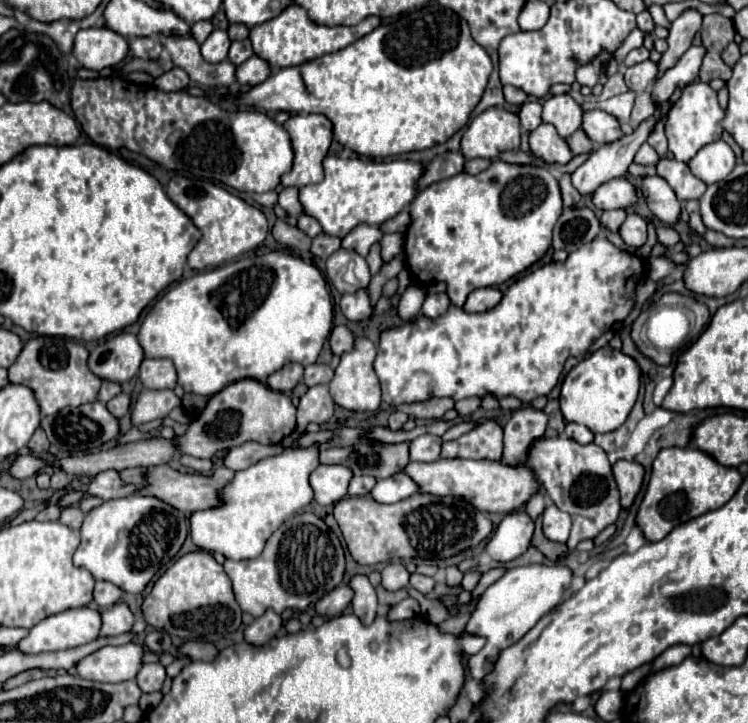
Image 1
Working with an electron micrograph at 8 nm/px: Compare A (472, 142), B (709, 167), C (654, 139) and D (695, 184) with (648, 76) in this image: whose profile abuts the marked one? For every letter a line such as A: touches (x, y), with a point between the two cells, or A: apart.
A: apart
B: apart
C: apart
D: apart

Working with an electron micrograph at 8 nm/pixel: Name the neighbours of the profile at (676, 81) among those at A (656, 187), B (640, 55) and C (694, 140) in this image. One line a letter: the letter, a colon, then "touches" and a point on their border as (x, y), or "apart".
A: apart
B: apart
C: touches (688, 83)

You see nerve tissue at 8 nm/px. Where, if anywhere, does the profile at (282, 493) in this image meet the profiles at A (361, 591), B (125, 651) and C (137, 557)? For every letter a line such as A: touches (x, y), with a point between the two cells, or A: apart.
A: apart
B: apart
C: touches (188, 524)

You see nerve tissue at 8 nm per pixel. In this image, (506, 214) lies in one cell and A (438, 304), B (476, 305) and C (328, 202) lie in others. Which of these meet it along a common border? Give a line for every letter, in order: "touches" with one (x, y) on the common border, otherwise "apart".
A: touches (448, 298)
B: touches (477, 290)
C: touches (413, 199)

